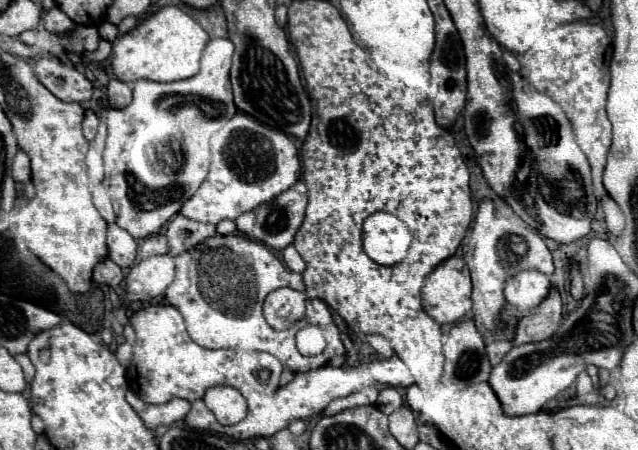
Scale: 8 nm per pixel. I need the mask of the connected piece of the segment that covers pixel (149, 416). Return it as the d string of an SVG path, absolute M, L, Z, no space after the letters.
M126 392L126 400L128 404L132 404L132 408L136 408L136 414L144 420L144 426L152 430L156 430L158 426L172 426L180 422L190 410L190 404L180 398L174 398L162 406L152 406L144 404L136 394Z

